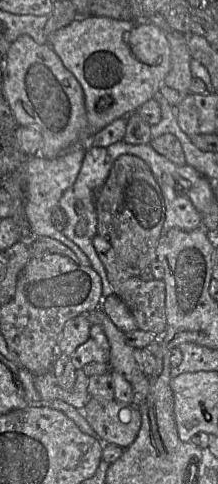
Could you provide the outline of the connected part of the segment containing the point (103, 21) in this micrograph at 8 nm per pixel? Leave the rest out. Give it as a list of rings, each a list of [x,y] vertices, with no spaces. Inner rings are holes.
[[[79,16],[49,37],[49,44],[63,65],[80,83],[84,93],[86,124],[73,145],[89,147],[91,137],[118,118],[126,118],[159,92],[161,83],[171,68],[171,48],[167,32],[156,25],[135,20],[118,20],[106,16]],[[104,96],[112,99],[106,111],[96,111],[97,102]]]

